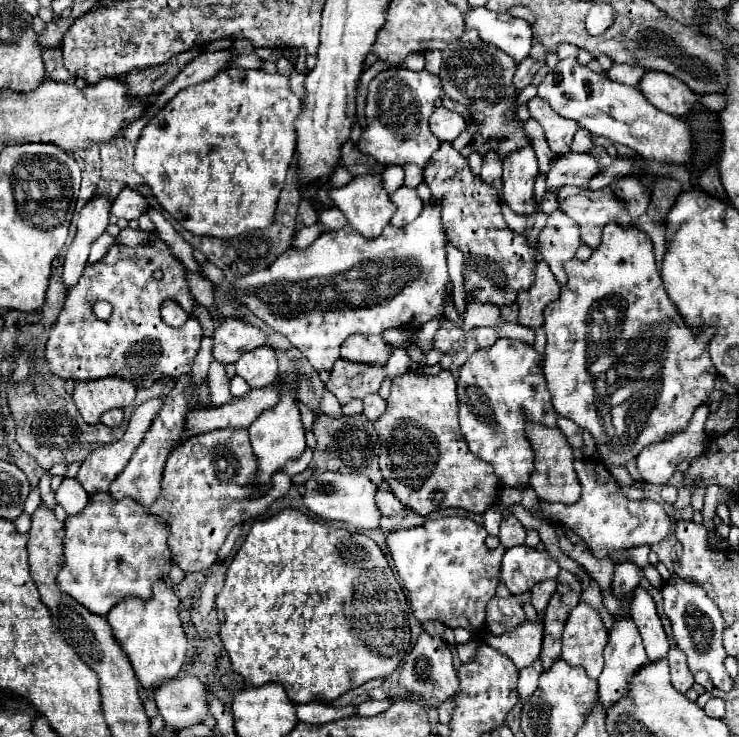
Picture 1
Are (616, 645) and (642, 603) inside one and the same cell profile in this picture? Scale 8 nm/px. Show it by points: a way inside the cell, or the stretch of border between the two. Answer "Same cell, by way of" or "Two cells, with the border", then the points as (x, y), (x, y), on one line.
Two cells, with the border (632, 592), (633, 604), (631, 605), (630, 614), (641, 634), (648, 662)

